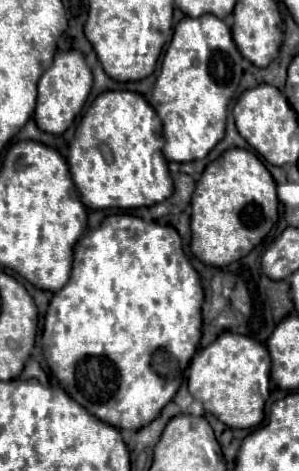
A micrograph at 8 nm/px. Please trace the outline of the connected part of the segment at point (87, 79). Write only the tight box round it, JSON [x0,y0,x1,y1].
[34,50,92,134]

